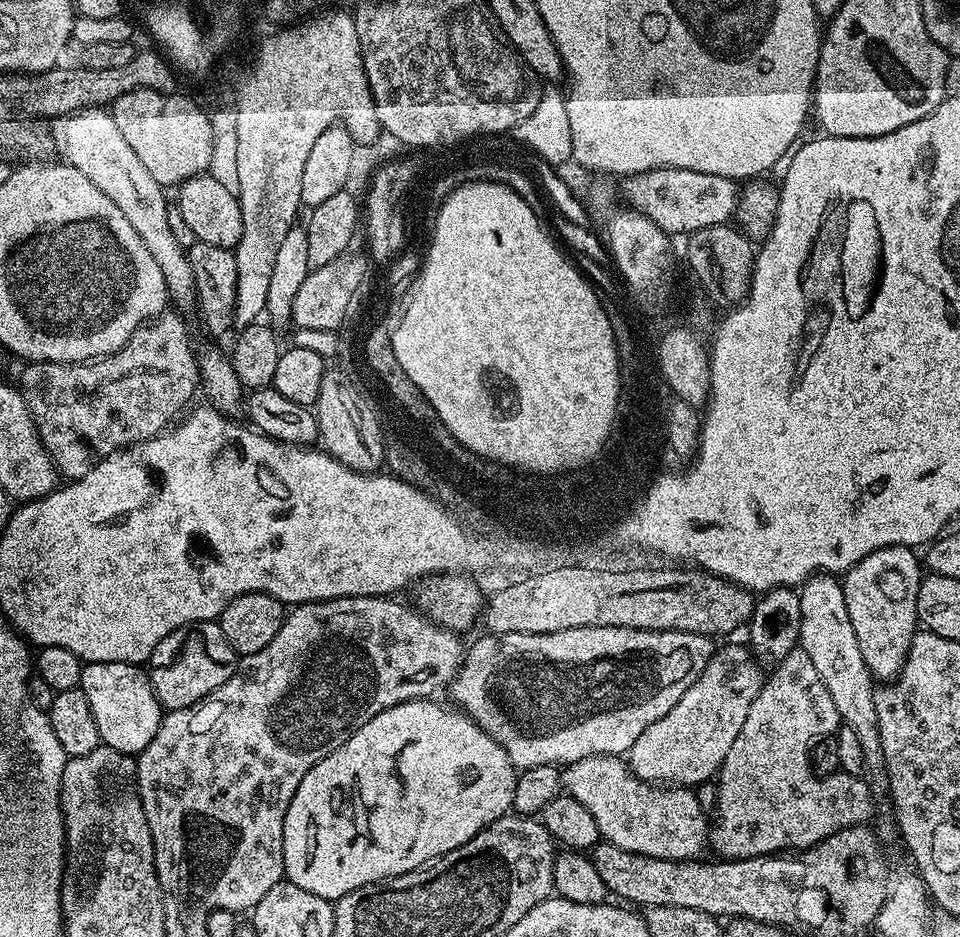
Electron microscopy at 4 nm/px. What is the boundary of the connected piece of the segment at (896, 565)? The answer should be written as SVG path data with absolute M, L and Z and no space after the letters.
M906 546L874 550L874 554L866 554L862 562L842 576L846 611L850 613L854 635L858 637L858 646L866 666L877 679L892 680L899 676L914 634L918 631L916 607L922 579L922 560L916 555L913 549Z

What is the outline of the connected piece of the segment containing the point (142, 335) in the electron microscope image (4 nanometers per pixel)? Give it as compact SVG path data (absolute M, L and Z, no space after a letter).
M165 311L151 322L141 324L140 329L117 352L111 352L108 356L78 364L55 364L42 360L28 362L23 365L24 373L20 376L20 382L18 381L19 392L24 396L25 404L32 415L33 422L36 424L40 440L44 444L45 450L52 457L53 465L61 477L67 478L69 481L82 478L86 474L90 474L90 470L94 470L94 466L98 466L98 462L102 462L107 456L121 452L123 448L129 448L132 444L141 444L144 440L153 440L156 436L161 435L193 403L193 401L191 402L192 395L198 392L198 385L200 384L200 365L195 359L188 360L188 332L184 329L184 324L179 318L181 319L175 311Z

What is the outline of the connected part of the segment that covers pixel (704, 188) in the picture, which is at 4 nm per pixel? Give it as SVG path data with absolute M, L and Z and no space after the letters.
M659 168L639 172L623 181L627 207L643 213L662 231L675 234L691 234L706 226L729 223L740 207L740 188L737 181L722 174L702 174L698 170Z

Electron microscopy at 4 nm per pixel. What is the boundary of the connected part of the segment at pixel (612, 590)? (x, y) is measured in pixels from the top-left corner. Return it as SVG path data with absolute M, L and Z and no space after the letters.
M679 566L670 568L663 573L659 570L641 571L631 575L608 575L600 572L567 571L565 568L546 569L544 571L533 571L530 576L524 576L521 580L516 580L513 584L508 584L505 588L500 588L492 597L487 597L482 608L482 622L489 633L501 636L502 634L554 634L558 630L578 630L579 628L589 628L590 626L618 626L619 628L633 628L634 630L654 630L655 632L689 632L690 634L702 634L719 638L727 632L732 632L735 628L743 629L748 621L752 619L752 611L756 605L753 593L747 588L737 588L735 584L730 584L726 580L721 580L718 576L711 576L709 572L699 570L689 570L687 567Z

